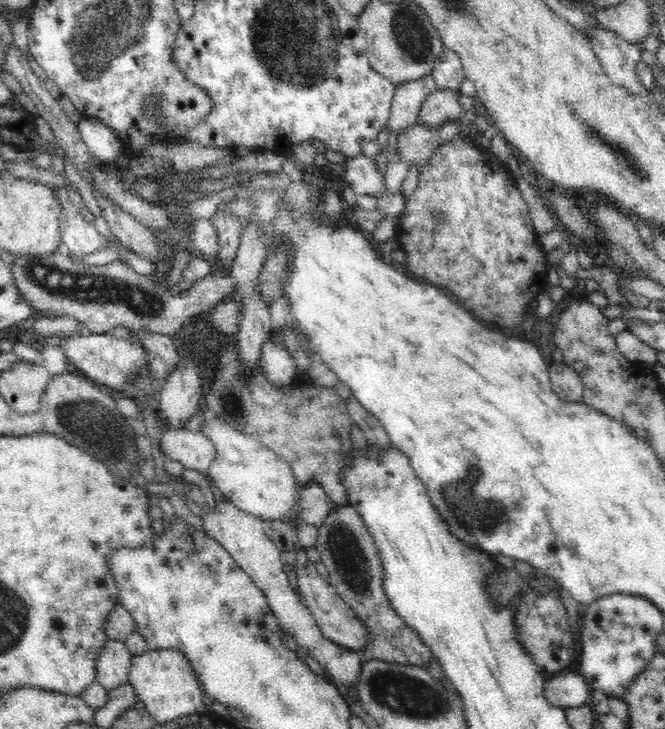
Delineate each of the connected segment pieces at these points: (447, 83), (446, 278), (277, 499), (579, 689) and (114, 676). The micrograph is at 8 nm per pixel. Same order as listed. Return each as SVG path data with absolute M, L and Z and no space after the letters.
M444 50L437 65L431 73L438 89L459 92L460 86L465 79L465 69L463 68L459 55L452 50Z
M460 133L456 134L450 142L440 144L431 158L419 168L418 185L414 192L408 196L404 202L404 210L402 214L397 214L398 226L396 226L395 237L398 240L399 249L406 253L407 259L404 263L406 269L418 278L426 279L426 282L440 286L450 296L454 296L466 311L472 312L476 318L482 318L486 323L495 324L498 328L519 327L523 321L523 314L529 309L530 304L536 299L536 296L544 291L547 286L547 276L550 269L547 264L546 253L538 243L539 234L535 232L532 219L529 215L529 208L523 196L514 186L514 182L510 178L508 168L502 164L491 152L482 146L472 143L471 140L464 140L460 137Z
M218 416L200 424L200 432L206 435L214 447L216 458L209 466L209 476L217 493L230 499L238 509L256 519L267 522L286 522L286 525L298 530L304 524L301 518L301 487L287 462L265 449L255 438L247 436Z
M574 672L549 675L543 686L543 696L552 706L568 709L586 704L591 694L586 679Z
M109 640L96 660L96 678L107 690L118 688L128 683L128 674L132 666L133 654L120 640Z

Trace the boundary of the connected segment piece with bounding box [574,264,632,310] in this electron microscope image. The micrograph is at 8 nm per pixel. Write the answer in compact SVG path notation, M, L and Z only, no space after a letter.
M608 264L603 266L595 265L589 269L580 268L574 278L591 278L597 281L602 287L602 292L607 296L610 306L618 305L623 310L629 310L632 305L619 291L620 275Z

